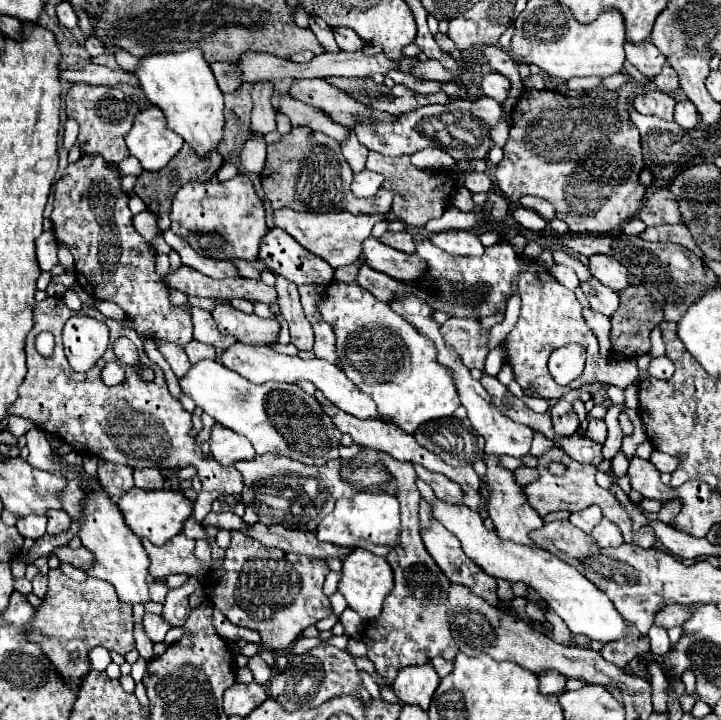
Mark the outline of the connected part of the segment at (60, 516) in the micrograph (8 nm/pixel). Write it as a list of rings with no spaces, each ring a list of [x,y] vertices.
[[[50,511],[46,513],[46,517],[48,517],[48,529],[46,529],[48,535],[58,535],[70,529],[70,517],[64,511]]]

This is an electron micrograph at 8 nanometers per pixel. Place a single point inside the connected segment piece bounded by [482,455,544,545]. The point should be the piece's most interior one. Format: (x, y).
(513, 518)

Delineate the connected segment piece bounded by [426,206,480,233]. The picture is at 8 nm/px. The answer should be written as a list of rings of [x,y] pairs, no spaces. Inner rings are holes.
[[[456,207],[446,209],[445,213],[439,219],[428,221],[426,229],[436,233],[436,231],[444,231],[444,229],[474,229],[478,225],[478,215],[474,212],[464,213]]]

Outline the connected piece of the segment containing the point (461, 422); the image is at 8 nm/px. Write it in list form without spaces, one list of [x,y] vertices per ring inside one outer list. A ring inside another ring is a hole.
[[[444,417],[426,421],[414,431],[414,439],[418,445],[436,453],[444,463],[452,467],[472,465],[484,455],[482,435],[474,433],[468,419]]]

